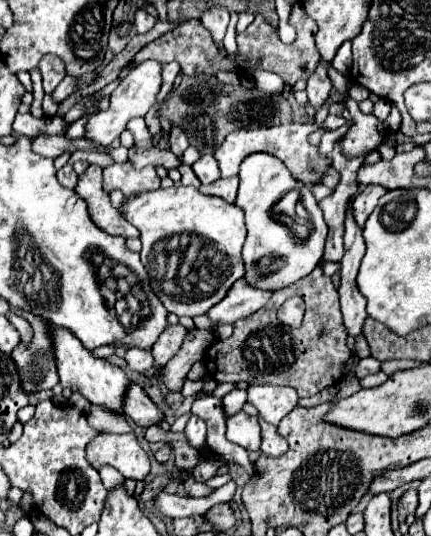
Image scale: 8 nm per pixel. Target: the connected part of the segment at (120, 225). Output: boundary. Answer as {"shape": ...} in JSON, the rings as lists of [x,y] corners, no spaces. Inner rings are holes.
{"shape":[[[91,165],[83,175],[79,175],[79,183],[75,187],[77,195],[85,199],[89,207],[89,215],[93,223],[103,229],[109,235],[119,235],[119,237],[139,237],[139,231],[127,223],[119,211],[111,205],[109,195],[103,189],[103,169],[97,165]]]}

